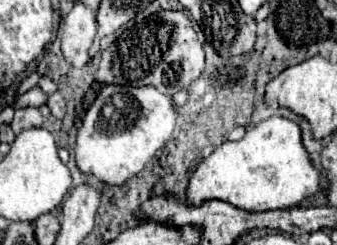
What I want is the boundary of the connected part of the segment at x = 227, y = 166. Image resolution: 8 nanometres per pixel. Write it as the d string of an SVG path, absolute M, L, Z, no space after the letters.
M271 116L253 126L241 140L227 140L207 156L189 180L187 198L191 204L215 198L247 212L281 210L313 198L319 192L319 180L321 172L311 164L311 156L301 142L299 124L283 116Z

